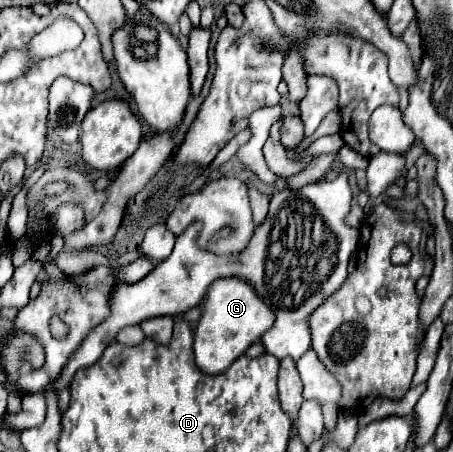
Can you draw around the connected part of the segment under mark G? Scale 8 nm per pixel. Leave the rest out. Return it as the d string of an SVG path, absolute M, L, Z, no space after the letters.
M218 278L206 292L202 302L202 316L194 330L194 358L202 372L224 372L232 360L242 356L250 344L258 342L262 334L274 324L274 314L264 306L256 290L242 278Z

